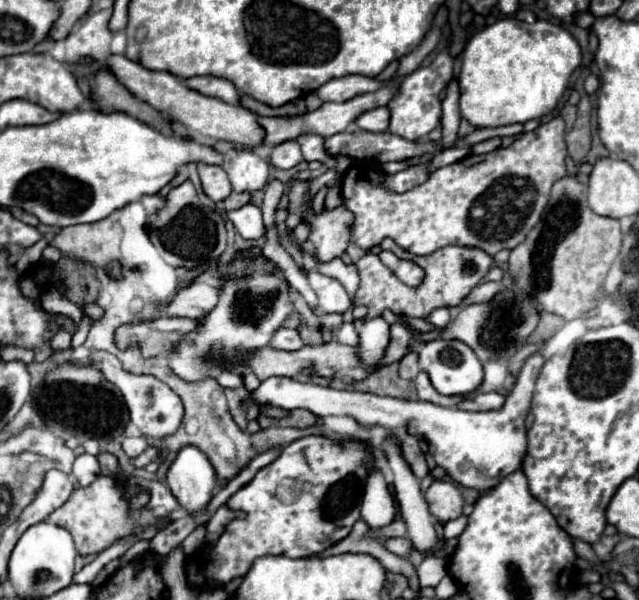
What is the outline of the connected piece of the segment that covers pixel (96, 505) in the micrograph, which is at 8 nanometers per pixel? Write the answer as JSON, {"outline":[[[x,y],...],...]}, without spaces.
{"outline":[[[97,476],[97,480],[89,486],[79,486],[73,490],[73,494],[69,496],[69,500],[57,508],[47,522],[57,524],[65,530],[71,532],[73,540],[75,540],[75,548],[81,556],[91,556],[91,554],[99,554],[105,548],[109,548],[111,544],[119,542],[121,538],[127,538],[131,534],[139,534],[145,528],[155,528],[157,532],[163,530],[169,524],[167,516],[157,516],[151,508],[139,508],[139,510],[131,510],[129,500],[125,496],[123,486],[119,484],[117,478],[113,476]]]}

